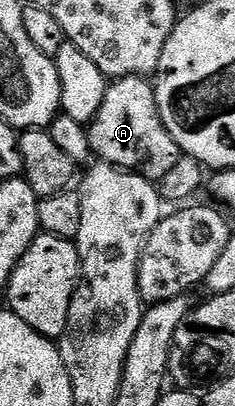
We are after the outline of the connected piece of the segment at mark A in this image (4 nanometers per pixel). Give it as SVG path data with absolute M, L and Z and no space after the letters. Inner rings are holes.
M141 76L118 78L109 82L103 108L99 108L87 126L89 148L108 166L132 170L134 174L142 174L148 182L159 184L183 155L159 116L156 89L145 82L148 81Z

